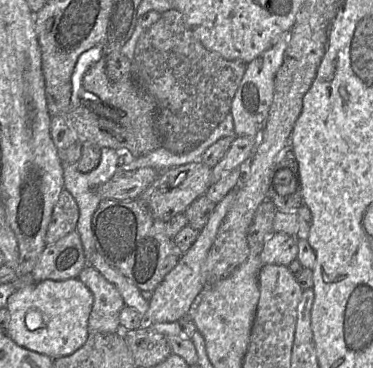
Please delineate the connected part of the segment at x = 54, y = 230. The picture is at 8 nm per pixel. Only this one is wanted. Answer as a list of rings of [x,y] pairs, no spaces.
[[[65,188],[53,207],[51,220],[47,228],[46,244],[53,243],[76,229],[79,209],[71,193]]]

